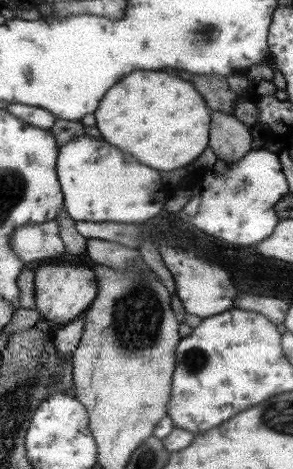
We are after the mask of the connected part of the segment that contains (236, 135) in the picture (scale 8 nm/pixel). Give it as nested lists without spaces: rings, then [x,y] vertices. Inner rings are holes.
[[[225,112],[211,114],[211,149],[219,160],[231,164],[252,149],[253,134],[247,125]]]

